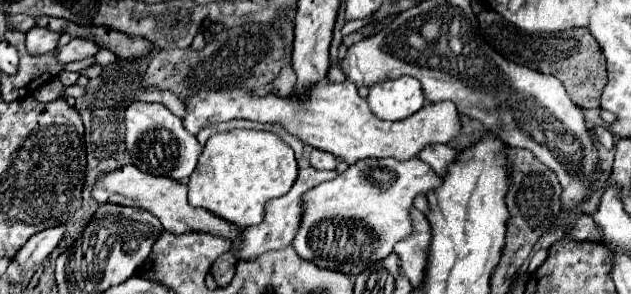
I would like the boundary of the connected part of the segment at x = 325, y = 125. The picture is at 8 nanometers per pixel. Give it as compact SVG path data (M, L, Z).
M352 81L344 83L316 83L304 93L294 93L290 99L280 97L276 91L268 95L256 95L248 89L232 91L198 91L184 101L186 113L182 117L184 127L196 135L200 129L232 121L248 119L258 123L278 123L296 139L308 143L314 149L332 153L334 157L354 163L368 157L394 157L398 161L412 159L426 145L448 143L460 131L460 117L452 101L424 105L414 117L402 121L382 121L370 113L366 99L362 99Z

